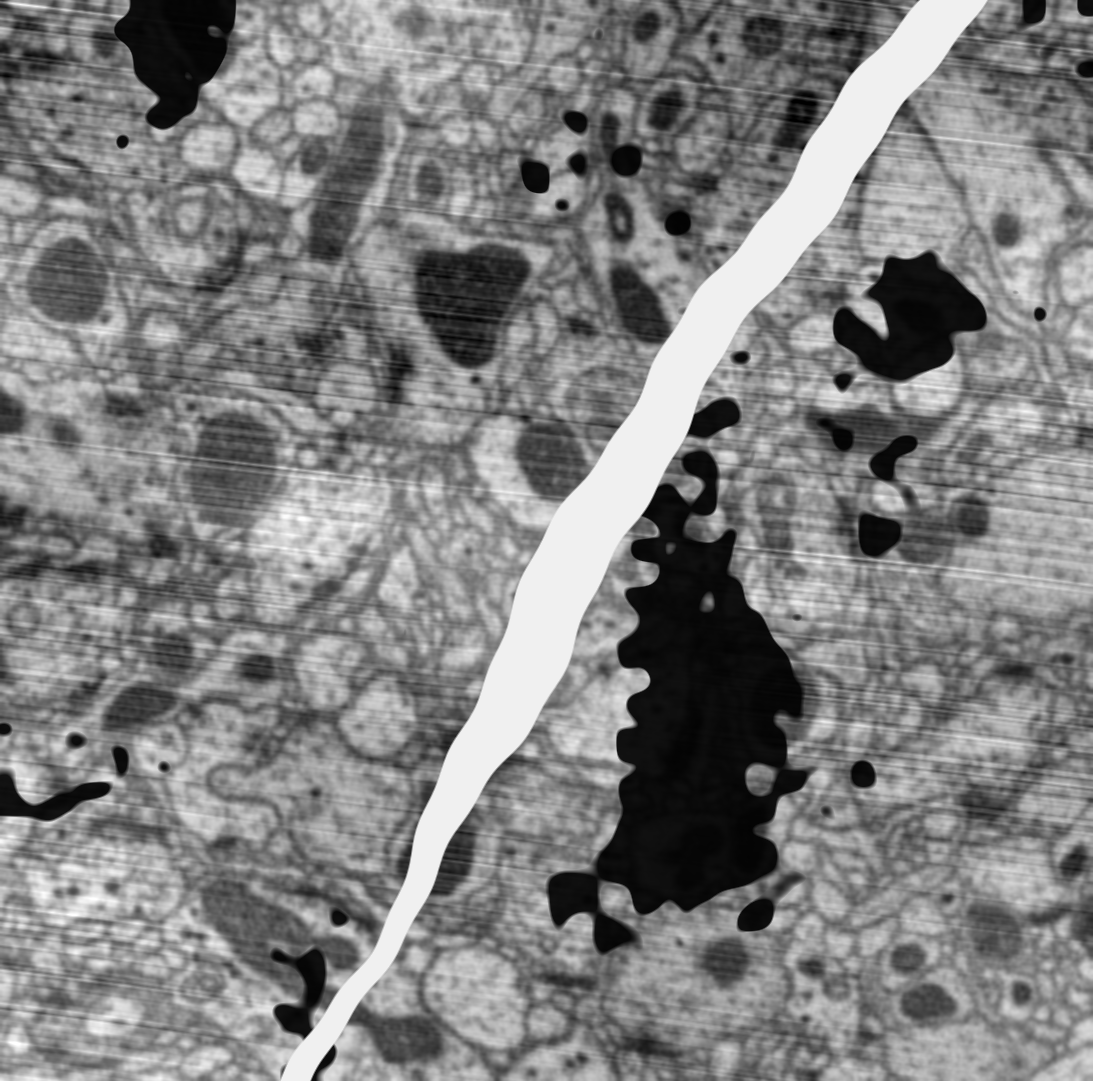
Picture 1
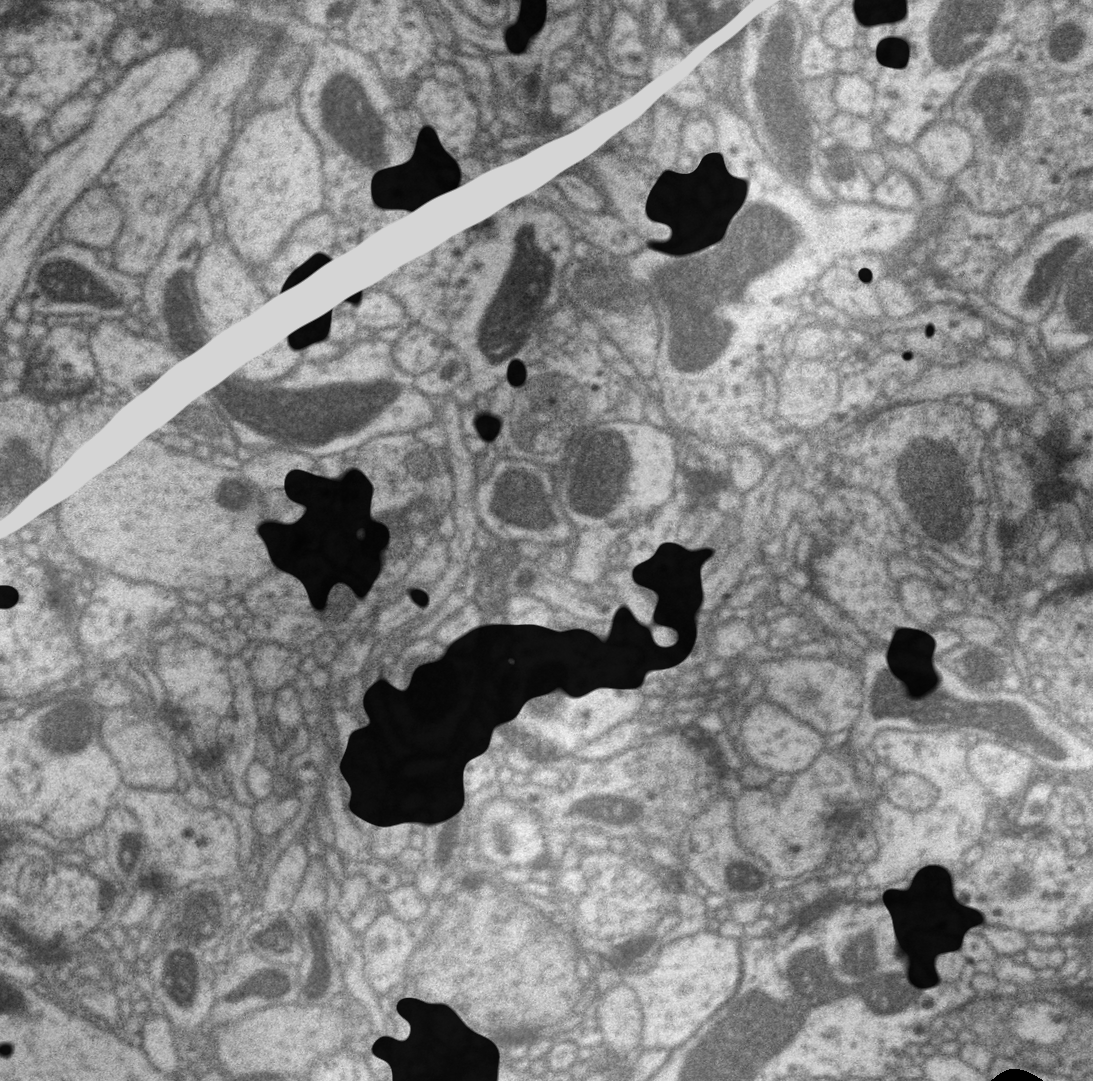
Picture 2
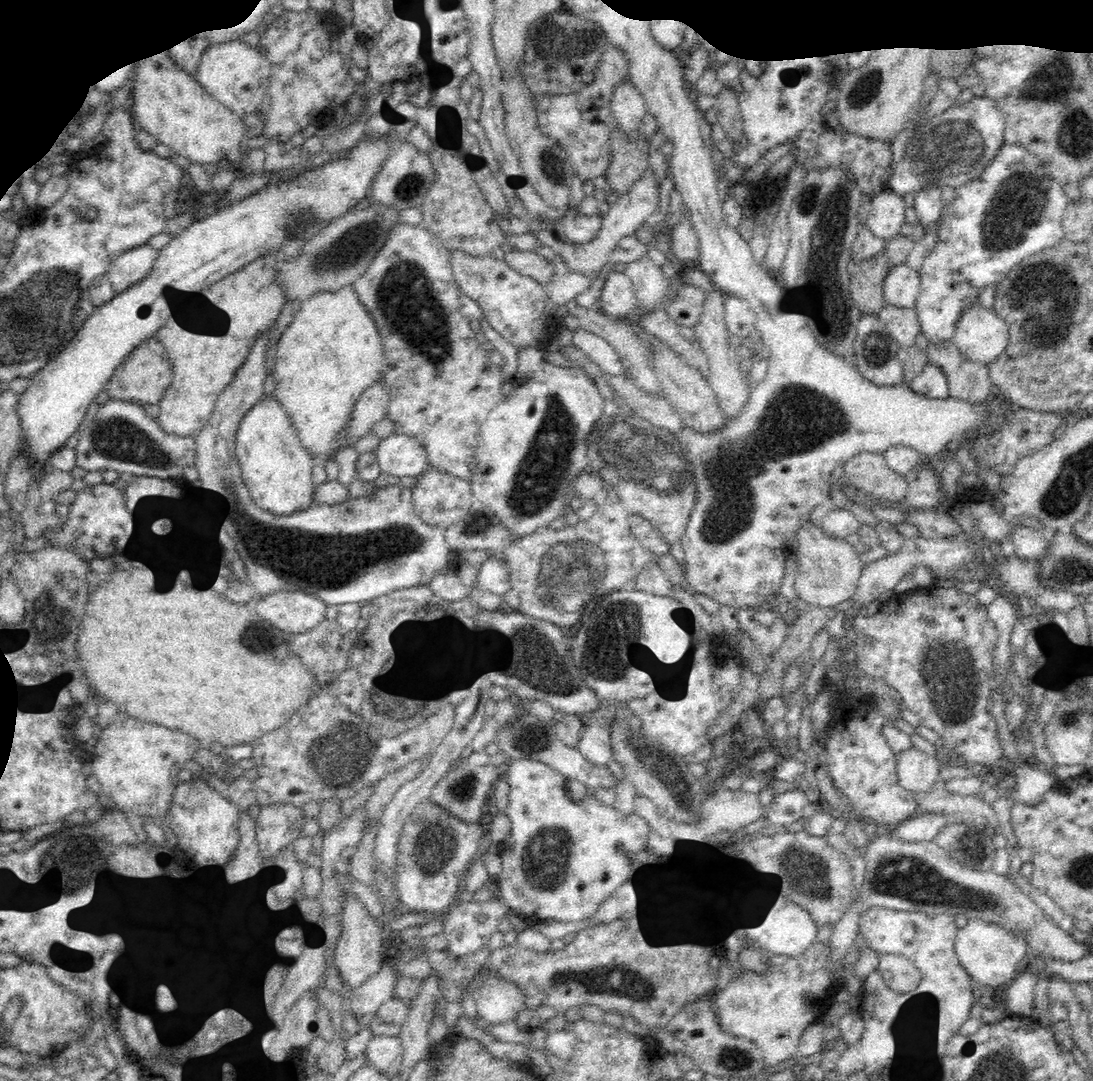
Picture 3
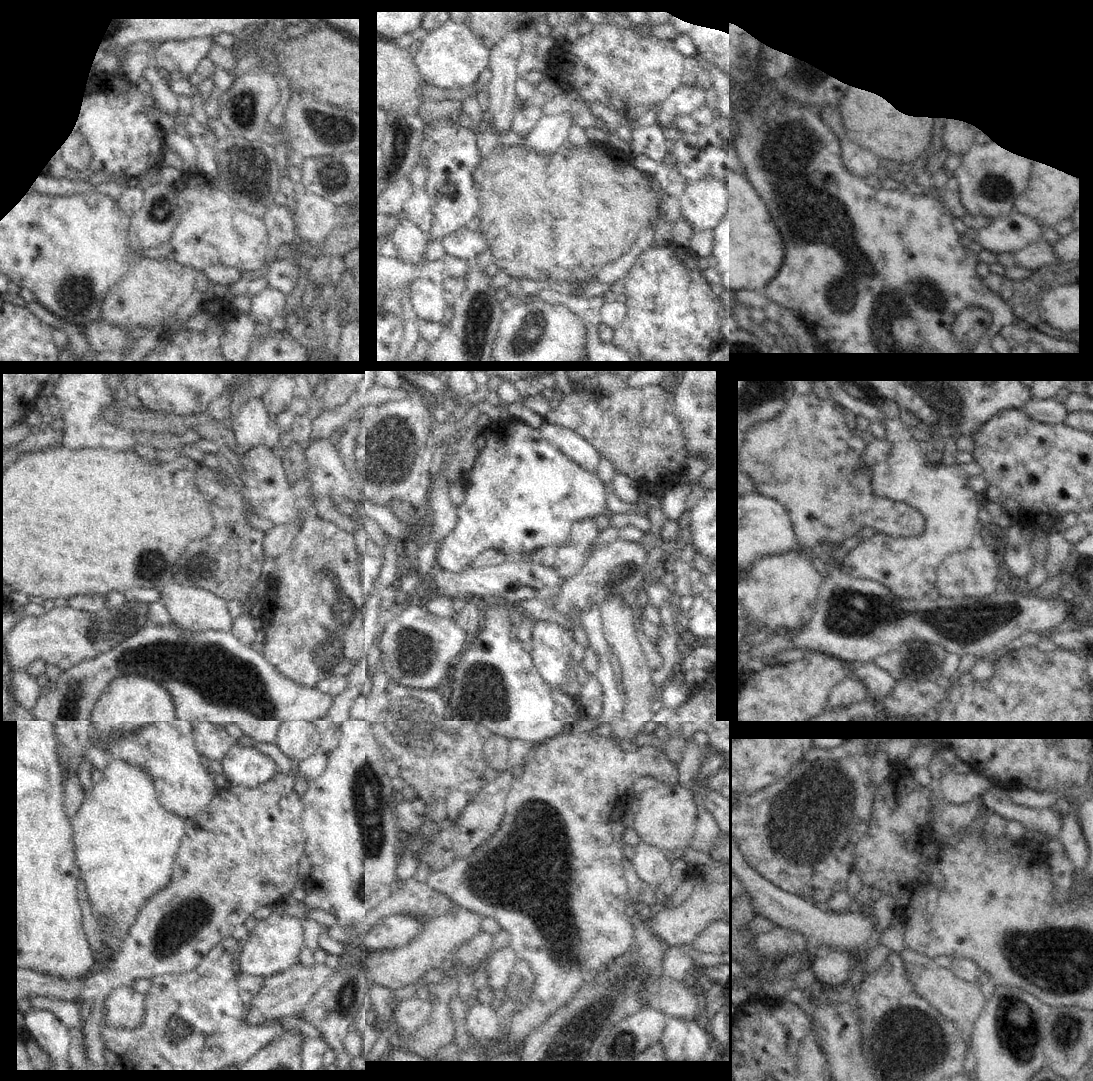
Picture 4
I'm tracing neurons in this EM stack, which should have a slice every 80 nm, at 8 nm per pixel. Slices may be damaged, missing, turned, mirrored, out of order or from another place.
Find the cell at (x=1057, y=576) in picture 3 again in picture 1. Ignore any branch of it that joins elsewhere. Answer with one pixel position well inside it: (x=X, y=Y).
(x=23, y=339)

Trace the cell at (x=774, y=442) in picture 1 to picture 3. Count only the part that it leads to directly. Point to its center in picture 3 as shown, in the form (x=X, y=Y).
(x=340, y=555)

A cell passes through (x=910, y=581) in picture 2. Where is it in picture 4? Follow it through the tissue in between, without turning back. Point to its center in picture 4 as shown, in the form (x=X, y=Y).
(x=851, y=691)

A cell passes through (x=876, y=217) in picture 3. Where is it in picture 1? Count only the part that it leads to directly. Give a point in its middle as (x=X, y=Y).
(x=309, y=17)

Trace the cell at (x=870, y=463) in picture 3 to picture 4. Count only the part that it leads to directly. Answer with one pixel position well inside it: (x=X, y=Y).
(x=718, y=894)

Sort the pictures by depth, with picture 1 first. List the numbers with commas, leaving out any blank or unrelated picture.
1, 4, 2, 3

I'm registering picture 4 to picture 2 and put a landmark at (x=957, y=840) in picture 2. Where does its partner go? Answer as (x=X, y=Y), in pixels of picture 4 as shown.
(x=954, y=488)

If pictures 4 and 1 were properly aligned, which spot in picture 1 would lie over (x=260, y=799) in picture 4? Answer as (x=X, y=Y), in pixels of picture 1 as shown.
(x=800, y=306)

